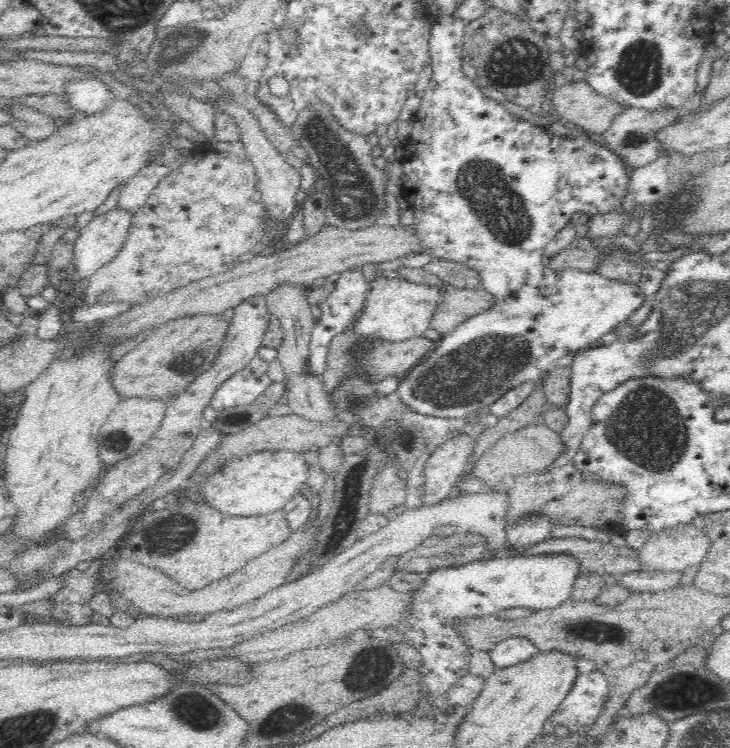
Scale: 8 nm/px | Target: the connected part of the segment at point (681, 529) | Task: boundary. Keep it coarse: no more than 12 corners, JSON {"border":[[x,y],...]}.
{"border":[[702,529],[652,533],[637,550],[644,570],[683,572],[712,544]]}

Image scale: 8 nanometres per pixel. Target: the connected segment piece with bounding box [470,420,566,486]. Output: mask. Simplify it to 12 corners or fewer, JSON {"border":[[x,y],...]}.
{"border":[[540,420],[500,438],[470,474],[488,486],[548,468],[564,452]]}

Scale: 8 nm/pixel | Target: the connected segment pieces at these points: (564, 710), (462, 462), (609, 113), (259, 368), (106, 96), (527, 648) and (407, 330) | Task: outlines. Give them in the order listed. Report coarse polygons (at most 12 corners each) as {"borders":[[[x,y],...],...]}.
{"borders":[[[602,671],[579,674],[548,719],[588,732],[610,693]],[[473,433],[440,444],[423,472],[424,507],[452,494],[472,456]],[[588,81],[553,92],[562,122],[600,136],[626,106],[597,94]],[[256,354],[220,384],[209,406],[218,411],[254,403],[272,384]],[[93,76],[68,82],[71,112],[101,114],[116,100]],[[506,638],[489,651],[496,669],[539,654],[528,638]],[[388,278],[369,283],[354,333],[421,337],[448,286]]]}

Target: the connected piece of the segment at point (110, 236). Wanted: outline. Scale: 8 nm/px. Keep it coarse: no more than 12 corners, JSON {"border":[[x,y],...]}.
{"border":[[110,210],[73,243],[76,292],[130,234],[132,212]]}

